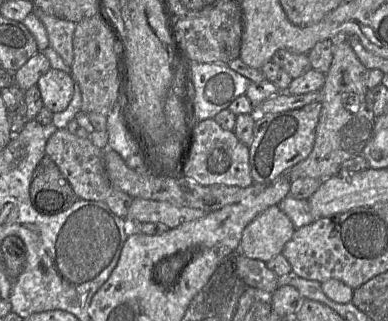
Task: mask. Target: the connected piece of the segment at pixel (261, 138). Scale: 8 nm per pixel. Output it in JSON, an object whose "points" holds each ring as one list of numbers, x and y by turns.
{"points":[[316,102,294,110,256,115,249,146,250,172,254,183,272,183,308,157,314,147,321,110,322,103]]}

